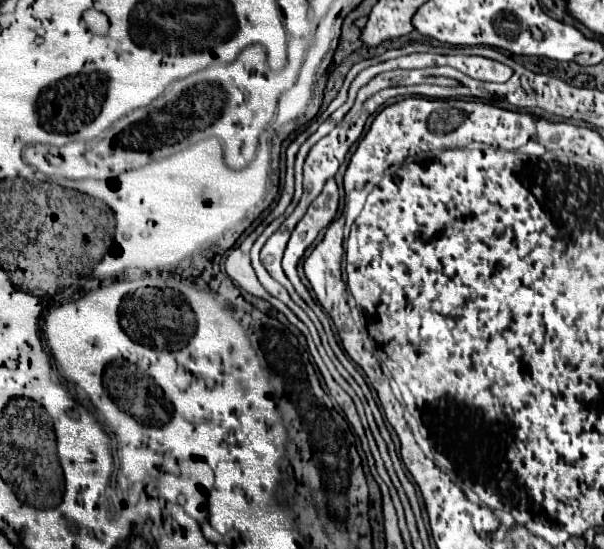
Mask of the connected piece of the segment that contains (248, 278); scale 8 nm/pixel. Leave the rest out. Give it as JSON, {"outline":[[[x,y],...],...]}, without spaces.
{"outline":[[[265,221],[261,222],[254,229],[253,232],[249,233],[243,241],[241,241],[241,245],[239,247],[235,247],[231,253],[229,253],[229,257],[227,257],[227,261],[225,261],[225,271],[227,271],[227,275],[243,289],[243,291],[247,291],[247,293],[251,293],[251,295],[255,295],[255,297],[261,297],[261,299],[267,299],[269,303],[273,303],[273,305],[281,305],[275,297],[271,297],[263,287],[261,287],[261,283],[259,283],[259,279],[257,279],[257,275],[255,275],[255,271],[253,271],[253,267],[251,267],[251,261],[249,261],[249,249],[251,249],[251,245],[255,243],[257,238],[262,234],[261,225],[263,225],[263,231],[267,227],[267,223]]]}

